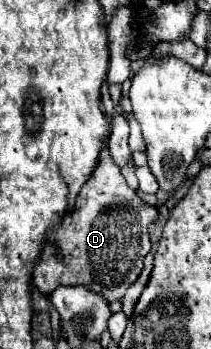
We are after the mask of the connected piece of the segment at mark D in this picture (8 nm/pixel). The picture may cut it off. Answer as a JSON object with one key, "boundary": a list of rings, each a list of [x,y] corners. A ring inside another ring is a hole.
{"boundary":[[[105,147],[95,173],[77,195],[73,213],[63,219],[59,229],[51,231],[51,243],[43,249],[43,257],[33,271],[35,287],[49,295],[59,285],[83,285],[107,301],[123,299],[143,269],[143,259],[151,249],[147,229],[155,219],[157,207],[137,197]]]}

